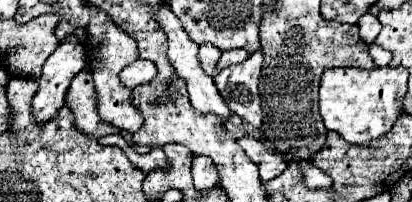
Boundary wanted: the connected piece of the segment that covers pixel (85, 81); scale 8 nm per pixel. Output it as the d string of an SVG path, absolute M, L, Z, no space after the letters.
M88 66L78 72L78 76L72 80L66 96L68 108L74 112L76 126L92 136L106 136L120 132L112 128L108 122L104 122L100 116L96 116L96 92L92 74L88 72Z

